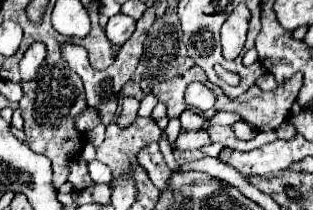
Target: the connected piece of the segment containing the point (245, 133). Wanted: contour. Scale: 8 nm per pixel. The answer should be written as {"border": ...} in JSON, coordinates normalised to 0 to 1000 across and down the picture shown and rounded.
{"border":[[[776,571],[754,581],[741,595],[741,614],[754,652],[792,671],[815,652],[821,624]]]}

